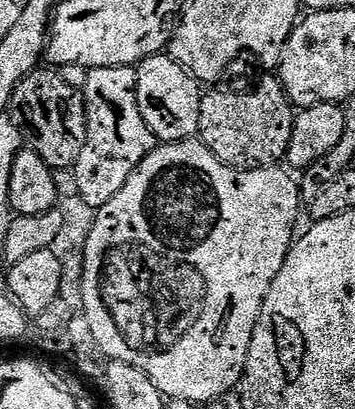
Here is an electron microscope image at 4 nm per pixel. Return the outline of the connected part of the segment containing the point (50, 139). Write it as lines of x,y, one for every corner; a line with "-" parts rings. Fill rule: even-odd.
40,67
19,84
17,93
20,98
27,97
31,104
31,129
35,132
33,148
40,157
46,159
52,170
67,169
70,165
78,166
86,143
86,107
80,90
59,71

